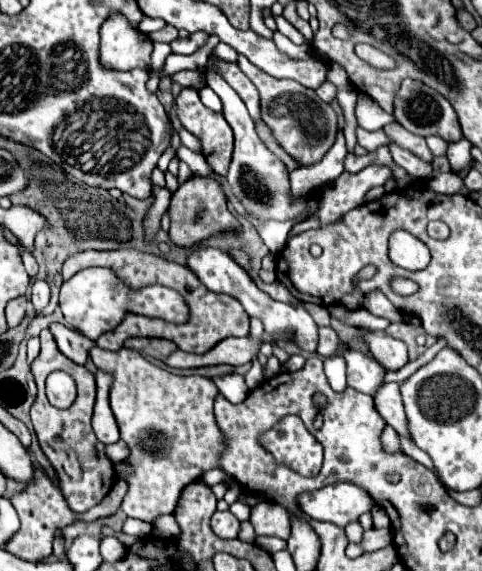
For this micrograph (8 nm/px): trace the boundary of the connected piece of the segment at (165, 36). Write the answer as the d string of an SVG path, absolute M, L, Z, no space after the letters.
M165 26L163 30L159 30L159 32L153 32L153 34L149 34L149 38L153 40L153 42L173 42L175 38L179 38L179 34L177 34L177 30L175 28L171 28L171 26Z

